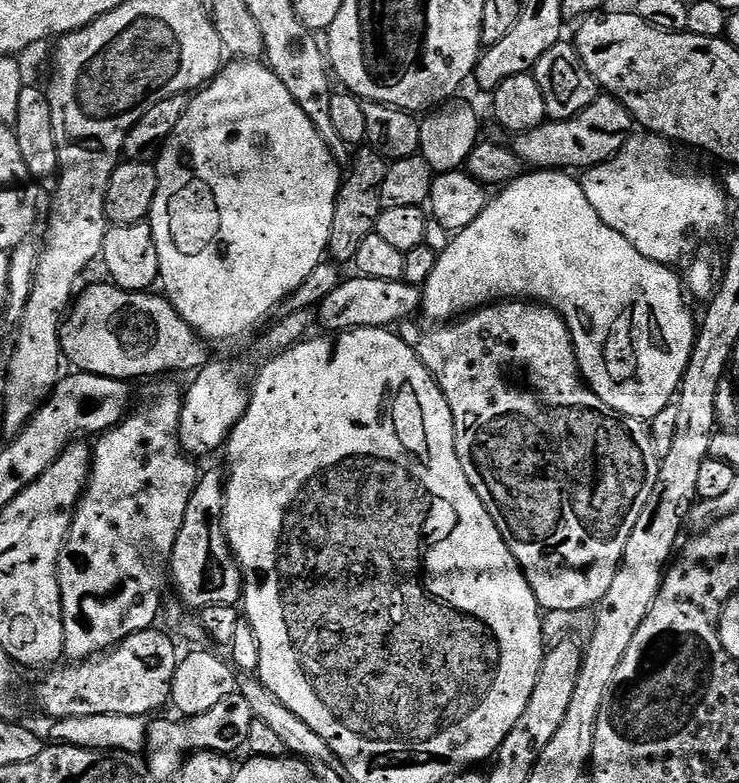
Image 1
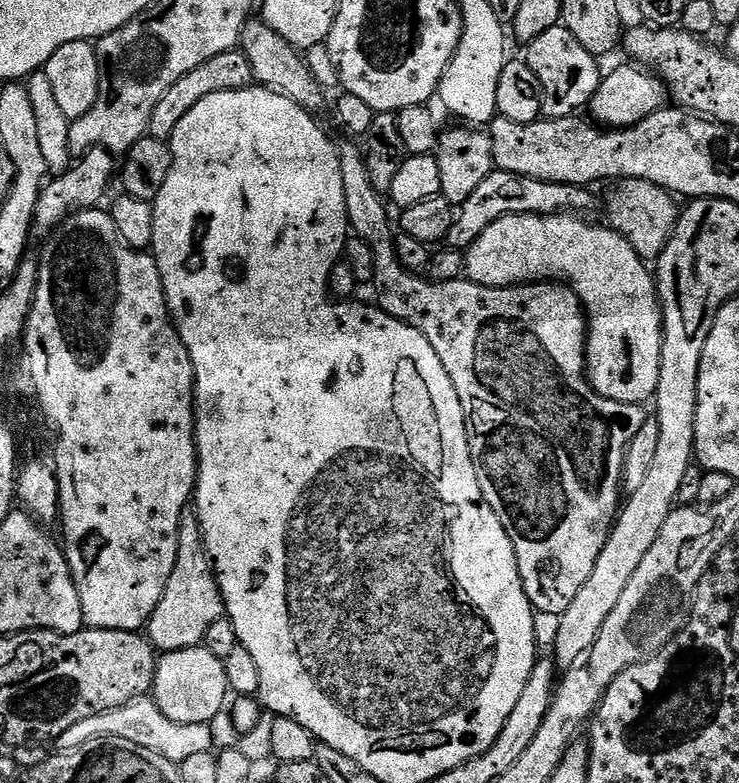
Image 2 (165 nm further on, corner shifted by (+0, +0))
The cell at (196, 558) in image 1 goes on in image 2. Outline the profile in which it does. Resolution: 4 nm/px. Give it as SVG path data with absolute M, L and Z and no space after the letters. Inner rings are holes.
M183 531L180 535L180 554L176 558L176 568L170 574L166 582L166 590L149 618L146 625L146 635L152 641L153 648L161 653L177 652L183 648L194 648L205 643L204 635L211 624L216 624L225 615L224 599L220 593L220 587L216 581L216 573L210 567L210 561L202 547L202 538L199 533Z

